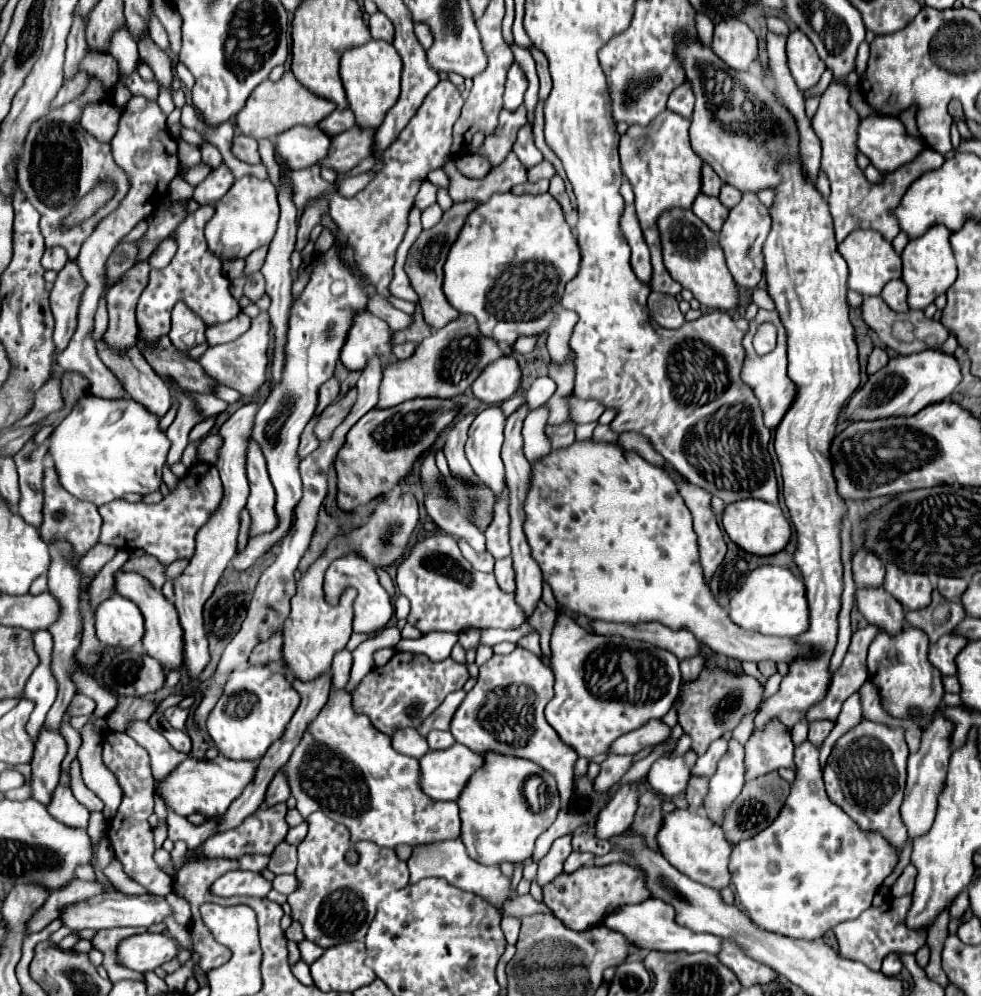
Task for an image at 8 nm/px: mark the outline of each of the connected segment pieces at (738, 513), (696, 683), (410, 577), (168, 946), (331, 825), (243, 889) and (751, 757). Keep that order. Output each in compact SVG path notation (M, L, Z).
M753 498L739 500L739 502L725 506L721 522L723 522L725 532L737 546L757 556L771 556L771 554L781 552L787 546L789 536L791 536L791 526L787 518L783 516L781 508L777 504L767 504L767 502L753 500Z
M703 666L695 680L683 682L679 686L679 696L673 708L677 710L677 720L683 732L691 736L691 750L701 756L713 740L721 738L725 732L735 730L749 712L757 710L763 698L763 690L765 688L757 678L719 666Z
M437 532L431 534L429 538L417 542L411 552L399 560L397 564L397 576L395 576L395 584L397 584L397 592L407 596L411 602L411 612L409 612L409 624L415 626L417 630L421 630L423 634L433 632L433 630L441 630L441 632L463 632L467 628L477 628L477 630L485 630L485 628L503 628L503 630L513 630L519 628L523 624L523 616L521 610L517 610L517 604L513 600L513 594L505 594L497 588L495 576L493 574L483 574L473 570L471 562L463 558L457 540L445 532Z
M137 934L131 936L129 940L121 942L119 948L119 960L131 970L137 970L141 974L155 970L163 966L165 962L173 960L179 956L179 946L173 938L165 934Z
M313 812L307 824L309 832L299 844L299 864L295 872L301 886L287 896L291 918L303 926L305 938L321 948L363 940L377 904L395 888L405 888L409 884L407 864L397 858L393 848L357 842L359 862L357 866L349 866L345 862L345 852L351 848L347 828L329 820L323 812Z
M227 872L215 880L211 892L215 896L259 896L265 898L271 890L271 882L255 872Z
M771 722L763 730L755 732L745 744L745 782L783 766L796 771L794 749L791 734L783 724Z

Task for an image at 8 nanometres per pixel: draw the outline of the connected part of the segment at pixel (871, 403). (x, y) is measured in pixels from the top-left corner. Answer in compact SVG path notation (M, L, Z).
M923 350L909 356L895 356L885 368L869 376L867 384L861 386L845 406L845 414L851 422L857 420L875 420L889 416L911 416L923 410L927 404L941 402L959 386L961 366L953 354L943 350Z

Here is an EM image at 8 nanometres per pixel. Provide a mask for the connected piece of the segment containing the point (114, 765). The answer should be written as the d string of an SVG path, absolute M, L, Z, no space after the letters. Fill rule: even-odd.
M109 732L103 738L103 762L105 766L117 776L121 788L123 788L123 802L113 818L107 822L107 838L109 844L115 852L115 858L123 864L125 874L139 882L147 892L167 896L173 888L171 876L165 876L159 866L153 862L153 852L155 852L155 842L153 842L153 832L147 822L147 818L153 814L153 776L151 776L151 766L149 766L149 756L147 752L129 736Z

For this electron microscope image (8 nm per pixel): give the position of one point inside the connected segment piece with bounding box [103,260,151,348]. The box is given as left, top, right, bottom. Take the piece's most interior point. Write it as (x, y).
(121, 300)

